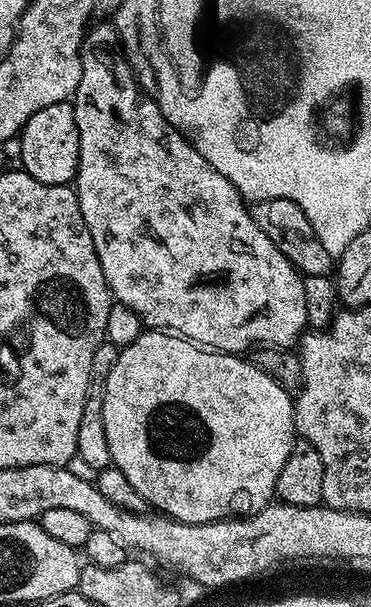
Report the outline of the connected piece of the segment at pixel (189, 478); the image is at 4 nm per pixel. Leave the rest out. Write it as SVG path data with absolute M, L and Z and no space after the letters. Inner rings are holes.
M145 330L133 344L120 349L120 356L112 363L112 369L106 378L104 421L106 438L110 441L112 464L122 470L126 478L130 478L130 486L134 486L134 490L138 490L138 494L142 494L144 501L151 507L153 504L157 513L171 516L184 524L209 524L215 520L243 518L253 512L261 512L266 505L273 503L278 474L282 474L282 466L286 458L290 458L294 443L294 400L277 380L270 378L243 355L201 348L191 340L163 330Z

